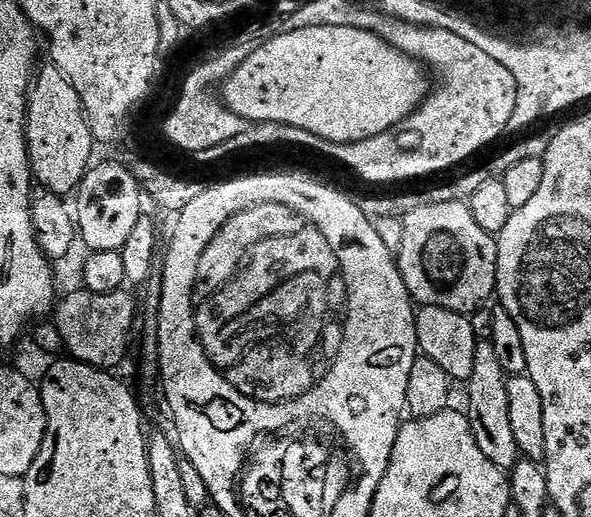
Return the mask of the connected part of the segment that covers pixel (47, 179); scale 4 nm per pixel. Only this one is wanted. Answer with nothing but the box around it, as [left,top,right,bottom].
[27,65,95,196]

